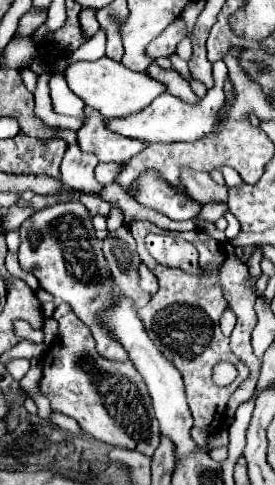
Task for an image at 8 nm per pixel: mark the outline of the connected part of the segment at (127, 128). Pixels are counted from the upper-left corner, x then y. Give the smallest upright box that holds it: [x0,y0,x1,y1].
[106,60,228,143]

